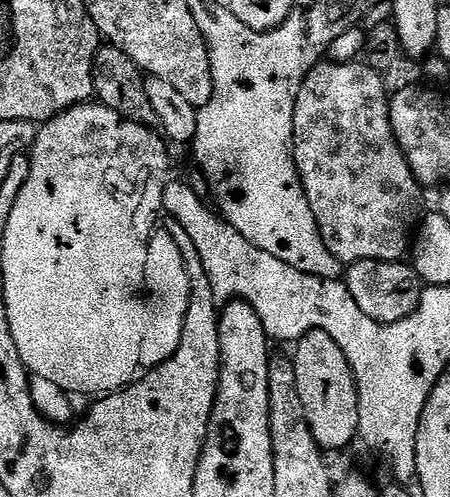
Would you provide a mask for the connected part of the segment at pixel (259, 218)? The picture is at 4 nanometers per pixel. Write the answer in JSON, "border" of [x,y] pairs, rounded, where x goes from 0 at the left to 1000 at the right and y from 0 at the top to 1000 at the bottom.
{"border":[[[647,38],[647,46],[633,46],[629,60],[611,62],[611,70],[558,70],[542,58],[496,58],[471,70],[467,64],[460,99],[469,109],[473,195],[464,195],[453,215],[440,217],[429,298],[442,326],[440,342],[467,382],[478,382],[493,439],[518,453],[544,485],[571,493],[571,501],[589,501],[589,509],[607,509],[616,525],[633,525],[633,533],[651,533],[651,541],[669,541],[669,549],[716,561],[753,561],[764,551],[767,531],[731,509],[704,461],[704,445],[673,386],[673,366],[656,338],[651,302],[656,189],[664,185],[673,157],[724,113],[733,89],[718,70],[682,70],[673,38]]]}

